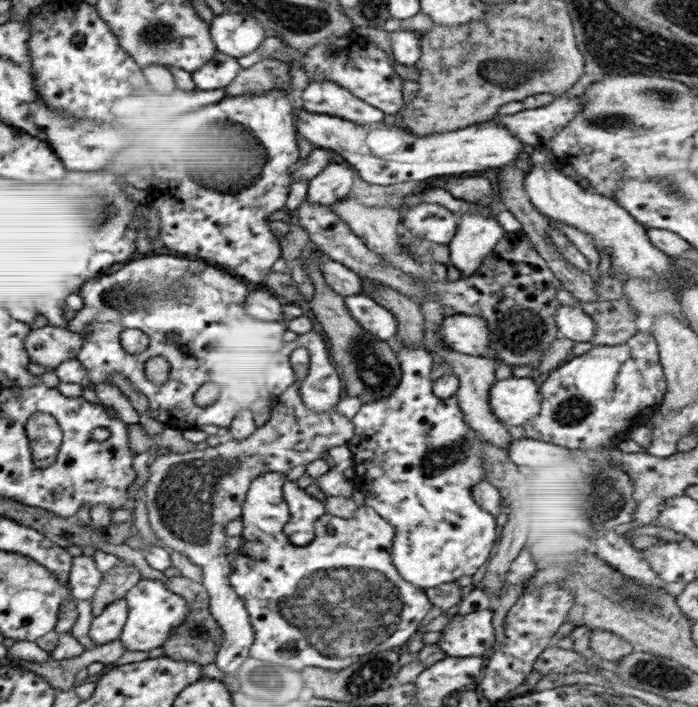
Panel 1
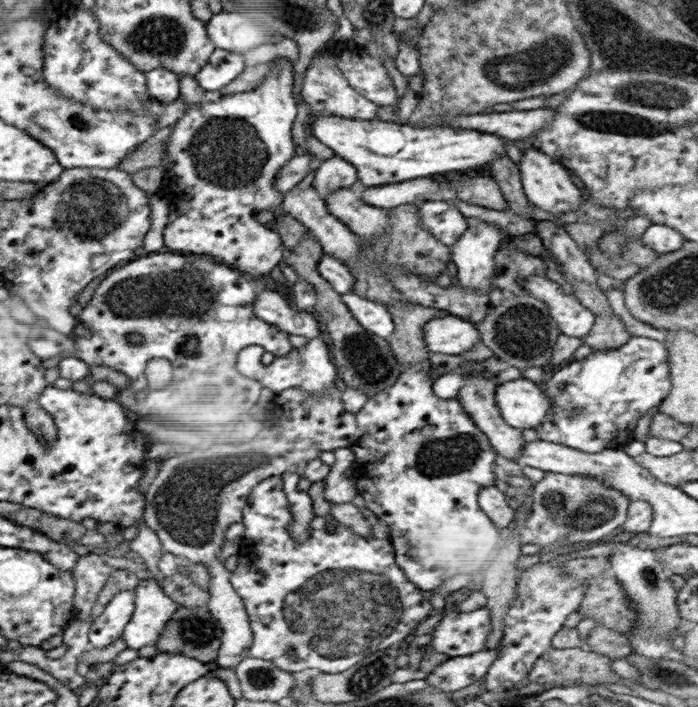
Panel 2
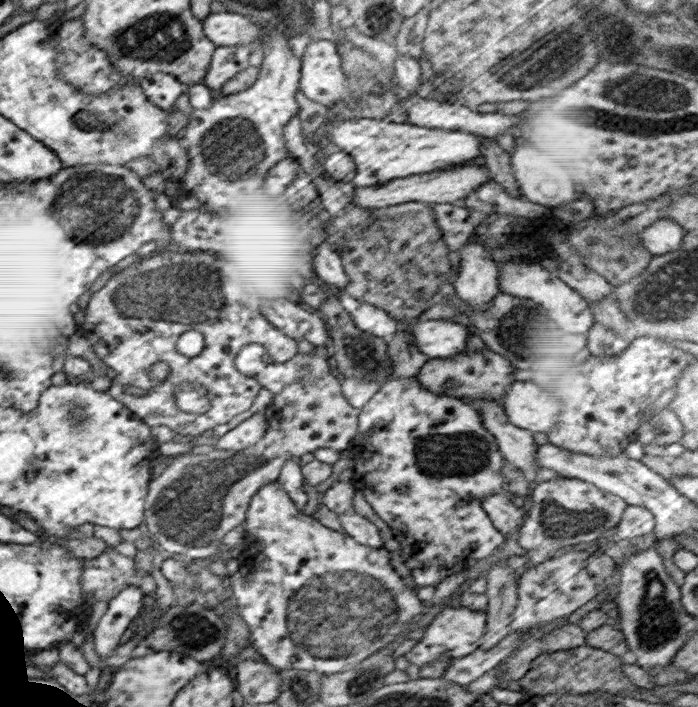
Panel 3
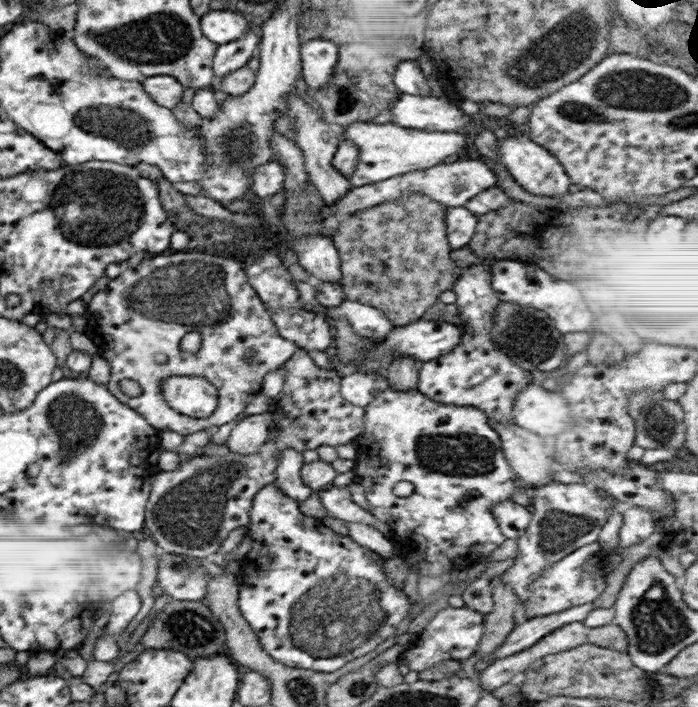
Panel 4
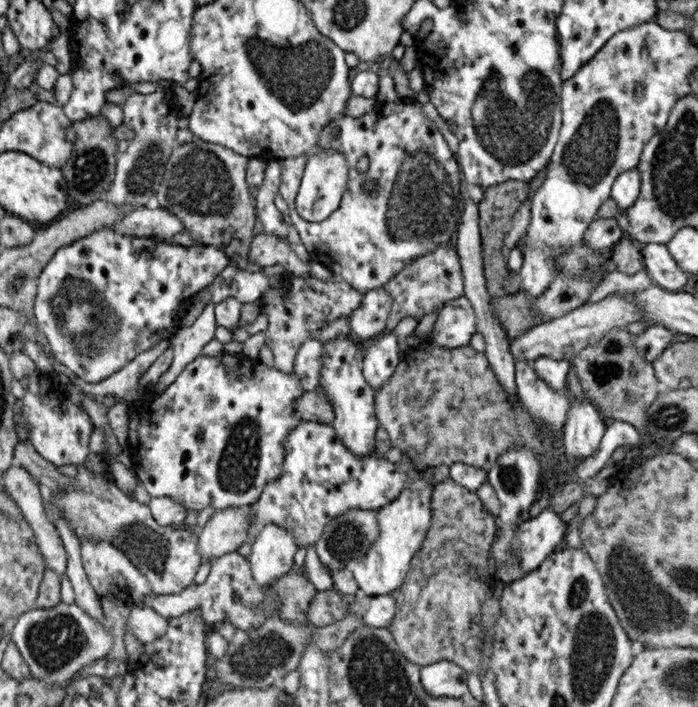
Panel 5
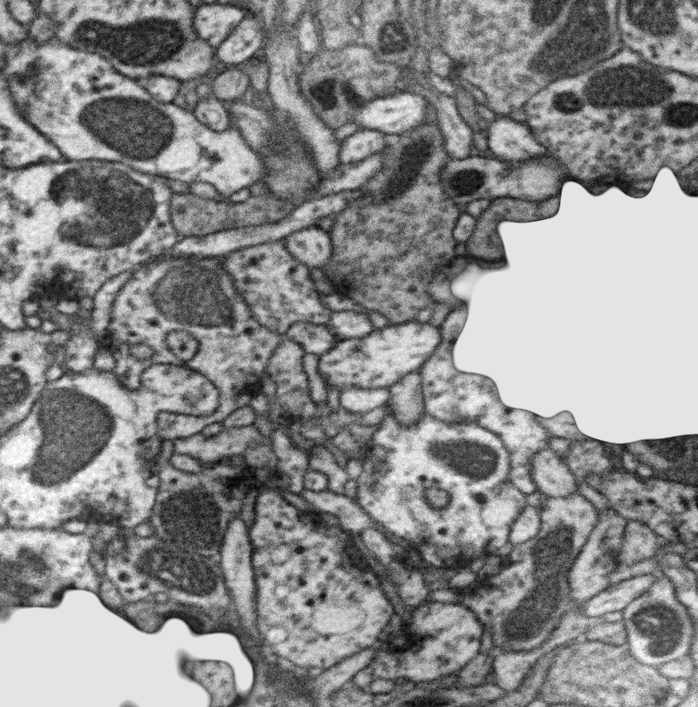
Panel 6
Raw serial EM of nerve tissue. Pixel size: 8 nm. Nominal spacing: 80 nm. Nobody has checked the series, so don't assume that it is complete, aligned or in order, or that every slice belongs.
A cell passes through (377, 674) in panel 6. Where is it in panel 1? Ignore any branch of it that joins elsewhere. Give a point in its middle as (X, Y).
(467, 635)

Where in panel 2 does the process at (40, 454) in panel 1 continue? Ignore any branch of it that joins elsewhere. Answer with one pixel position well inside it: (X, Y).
(0, 369)

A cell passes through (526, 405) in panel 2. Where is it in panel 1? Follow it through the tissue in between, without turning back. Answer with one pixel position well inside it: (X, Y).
(515, 401)

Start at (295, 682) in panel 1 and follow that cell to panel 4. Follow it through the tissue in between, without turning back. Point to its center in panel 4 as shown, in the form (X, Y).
(255, 692)

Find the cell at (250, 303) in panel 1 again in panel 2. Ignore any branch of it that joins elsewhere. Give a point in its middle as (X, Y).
(274, 308)

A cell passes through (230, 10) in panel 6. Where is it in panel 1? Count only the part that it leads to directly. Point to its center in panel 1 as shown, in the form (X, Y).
(238, 36)

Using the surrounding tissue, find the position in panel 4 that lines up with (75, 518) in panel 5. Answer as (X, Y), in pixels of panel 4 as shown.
(534, 614)

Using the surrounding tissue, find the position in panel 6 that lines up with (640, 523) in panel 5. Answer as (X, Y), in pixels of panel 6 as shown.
(496, 51)

